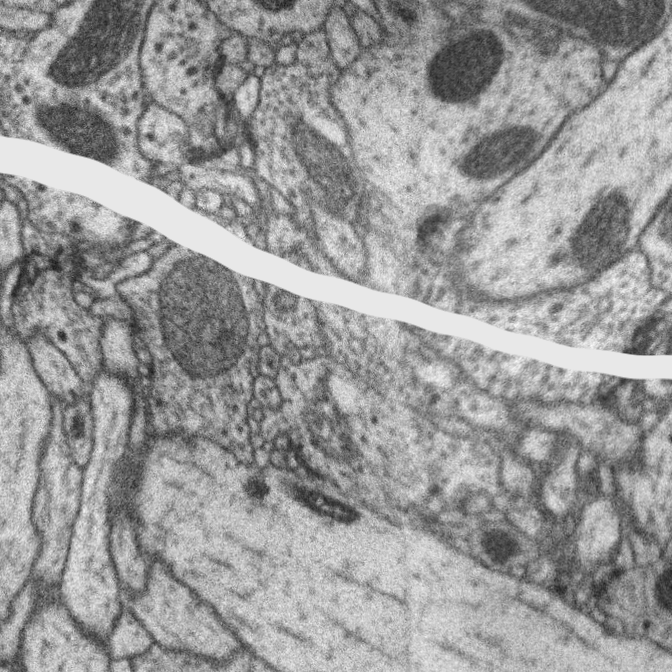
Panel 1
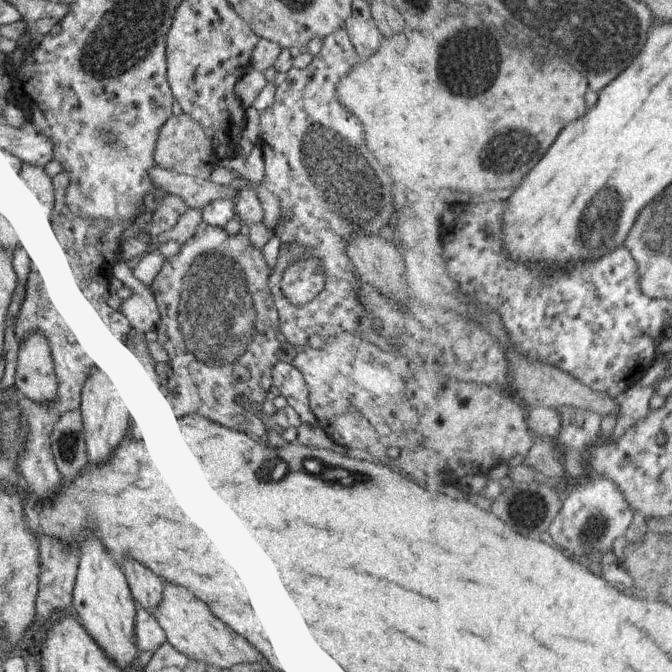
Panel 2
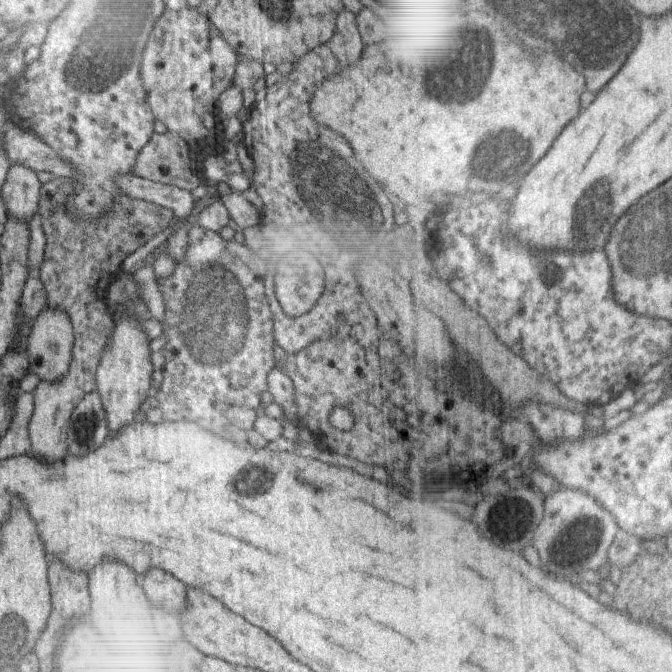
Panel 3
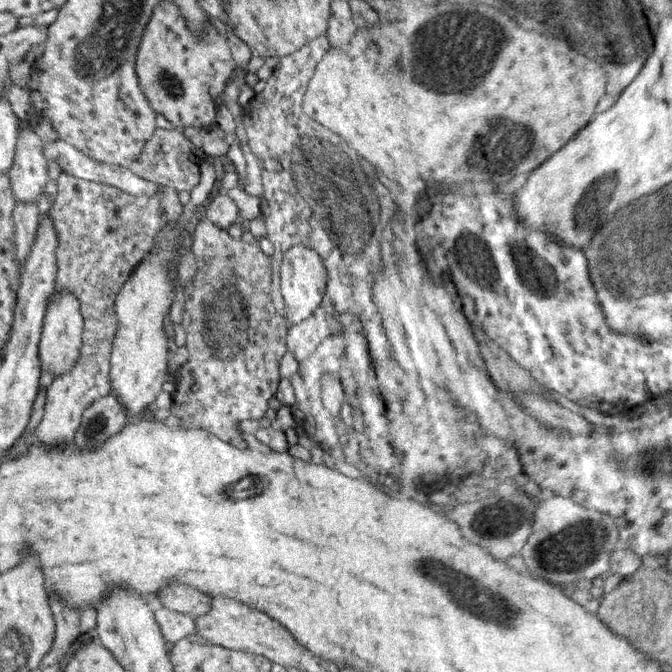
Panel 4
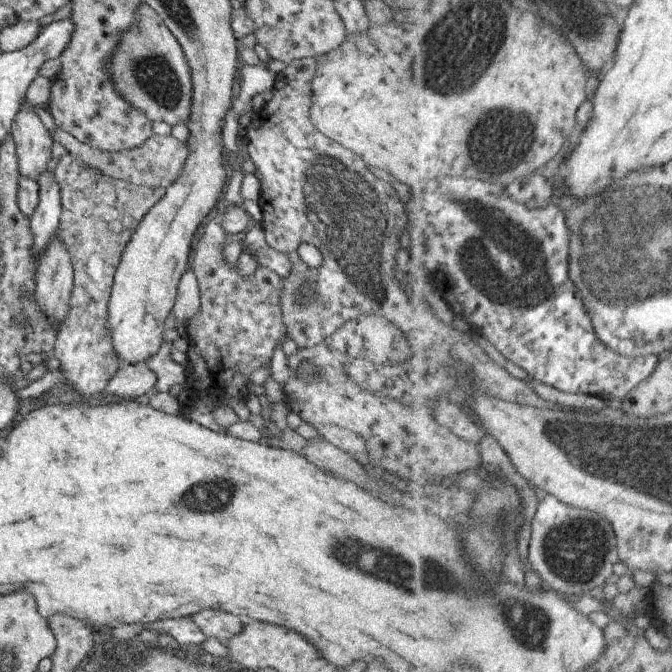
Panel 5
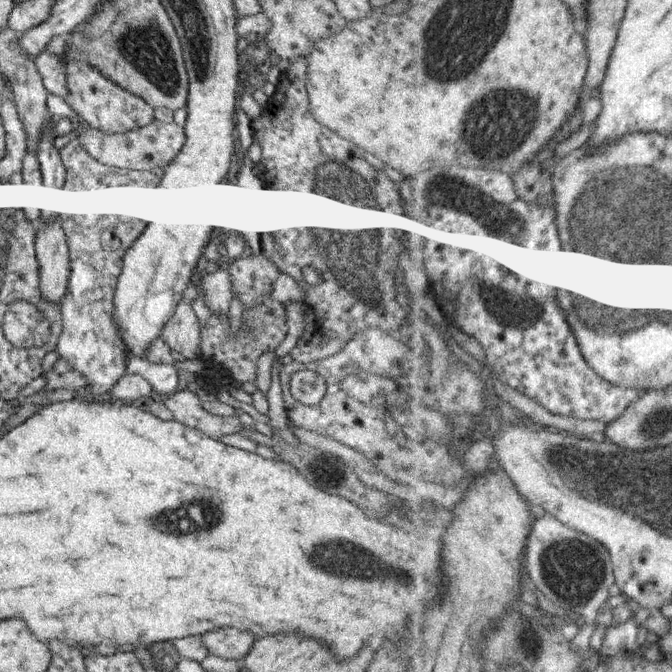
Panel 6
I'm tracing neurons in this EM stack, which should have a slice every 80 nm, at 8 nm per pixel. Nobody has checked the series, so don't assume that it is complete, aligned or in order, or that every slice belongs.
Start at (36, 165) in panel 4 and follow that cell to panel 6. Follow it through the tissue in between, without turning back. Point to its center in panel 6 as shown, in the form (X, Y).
(28, 91)

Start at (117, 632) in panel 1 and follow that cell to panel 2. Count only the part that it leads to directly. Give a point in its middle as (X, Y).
(148, 635)

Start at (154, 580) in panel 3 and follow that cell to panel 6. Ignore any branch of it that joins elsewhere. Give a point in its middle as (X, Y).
(229, 644)

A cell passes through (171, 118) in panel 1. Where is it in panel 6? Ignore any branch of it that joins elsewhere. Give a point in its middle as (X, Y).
(153, 147)

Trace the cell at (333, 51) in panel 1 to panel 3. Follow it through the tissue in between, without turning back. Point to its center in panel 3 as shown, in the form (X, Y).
(346, 45)

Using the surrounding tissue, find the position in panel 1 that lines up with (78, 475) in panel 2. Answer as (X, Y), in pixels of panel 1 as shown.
(90, 456)

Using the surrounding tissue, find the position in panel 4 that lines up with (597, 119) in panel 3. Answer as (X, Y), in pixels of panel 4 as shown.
(611, 124)

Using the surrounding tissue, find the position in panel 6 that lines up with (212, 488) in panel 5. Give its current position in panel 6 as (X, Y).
(210, 500)

